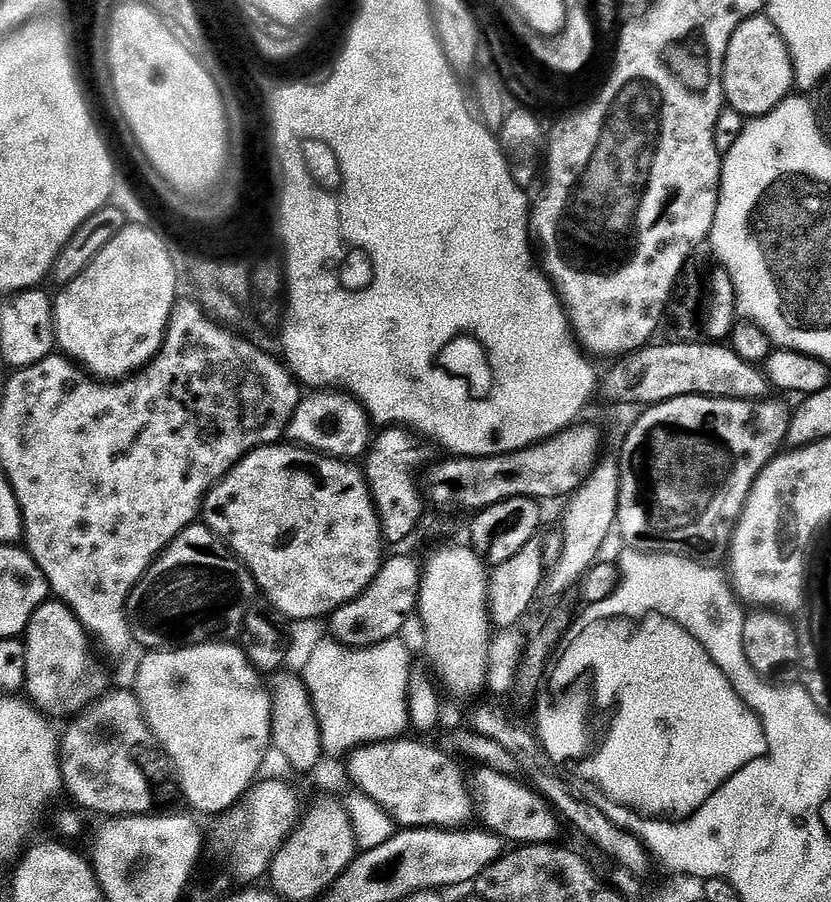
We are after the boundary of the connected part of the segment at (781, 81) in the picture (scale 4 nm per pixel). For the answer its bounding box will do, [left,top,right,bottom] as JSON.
[724,15,796,118]

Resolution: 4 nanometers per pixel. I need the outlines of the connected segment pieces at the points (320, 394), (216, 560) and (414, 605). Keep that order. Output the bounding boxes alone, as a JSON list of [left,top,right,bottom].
[[287,390,374,461],[132,522,258,650],[330,555,422,648]]

